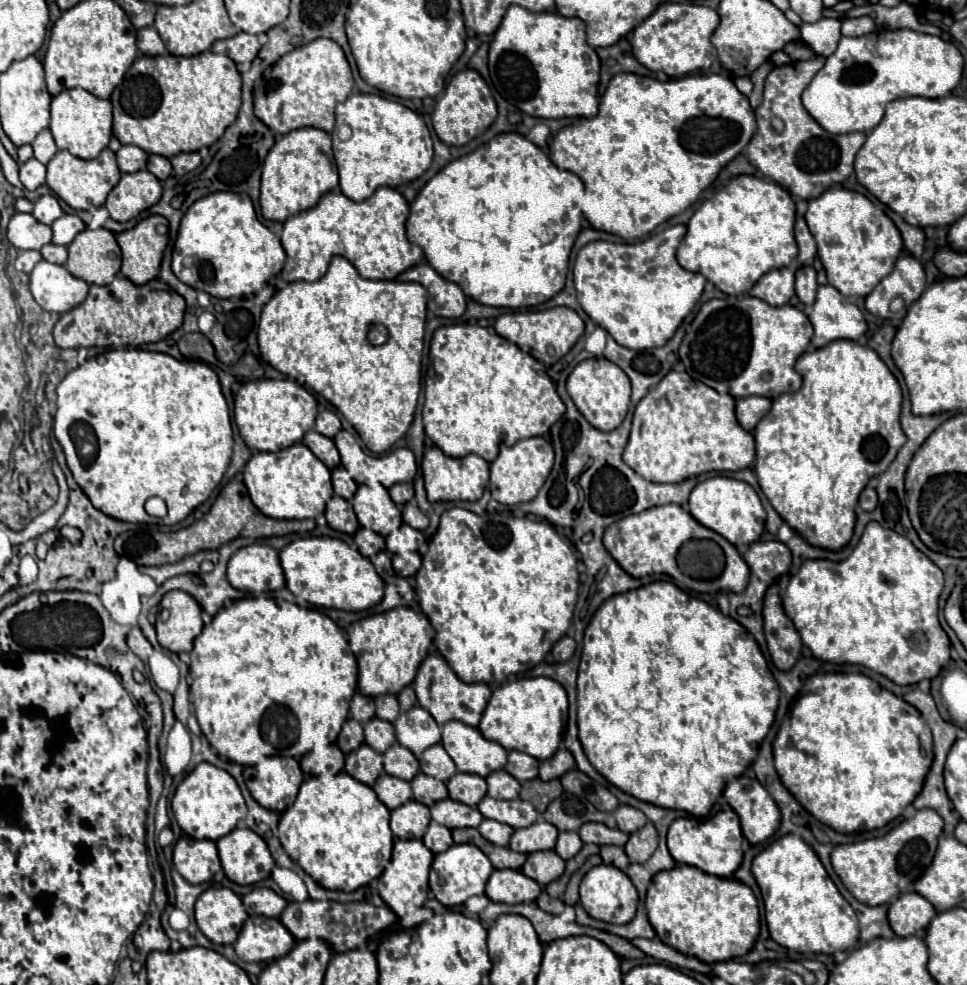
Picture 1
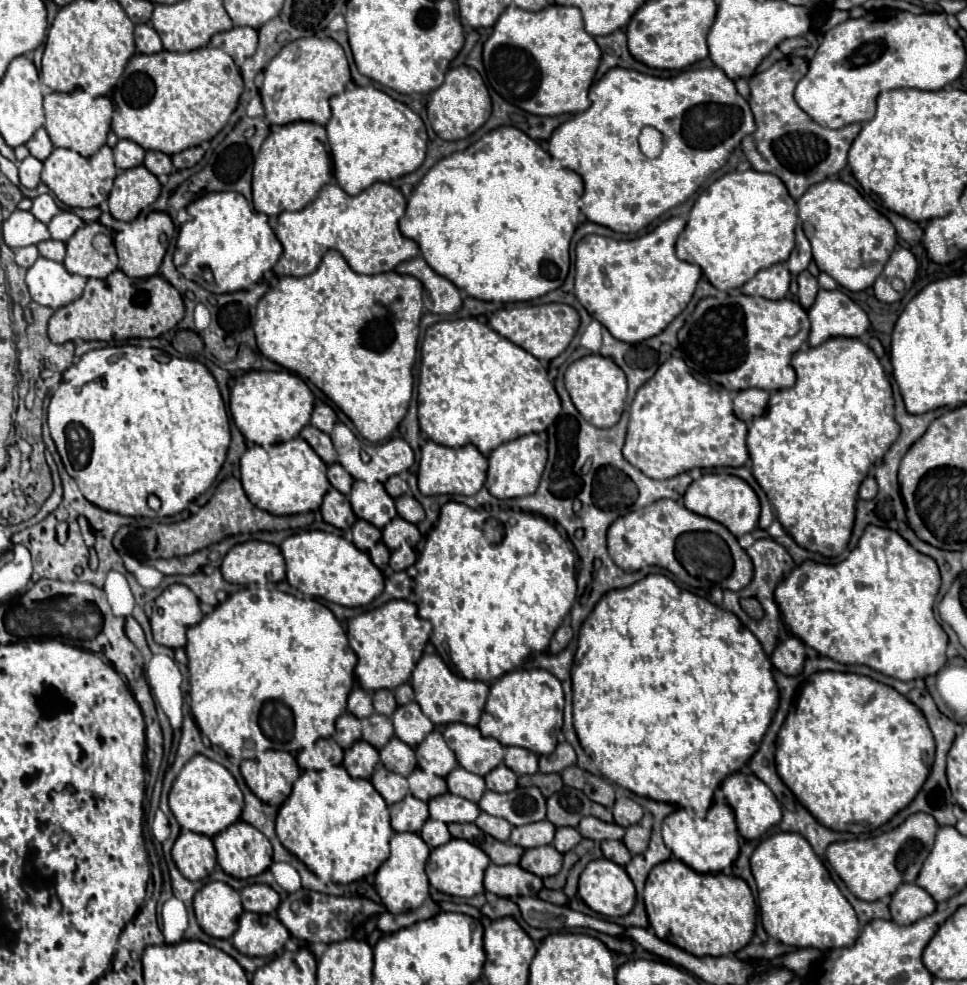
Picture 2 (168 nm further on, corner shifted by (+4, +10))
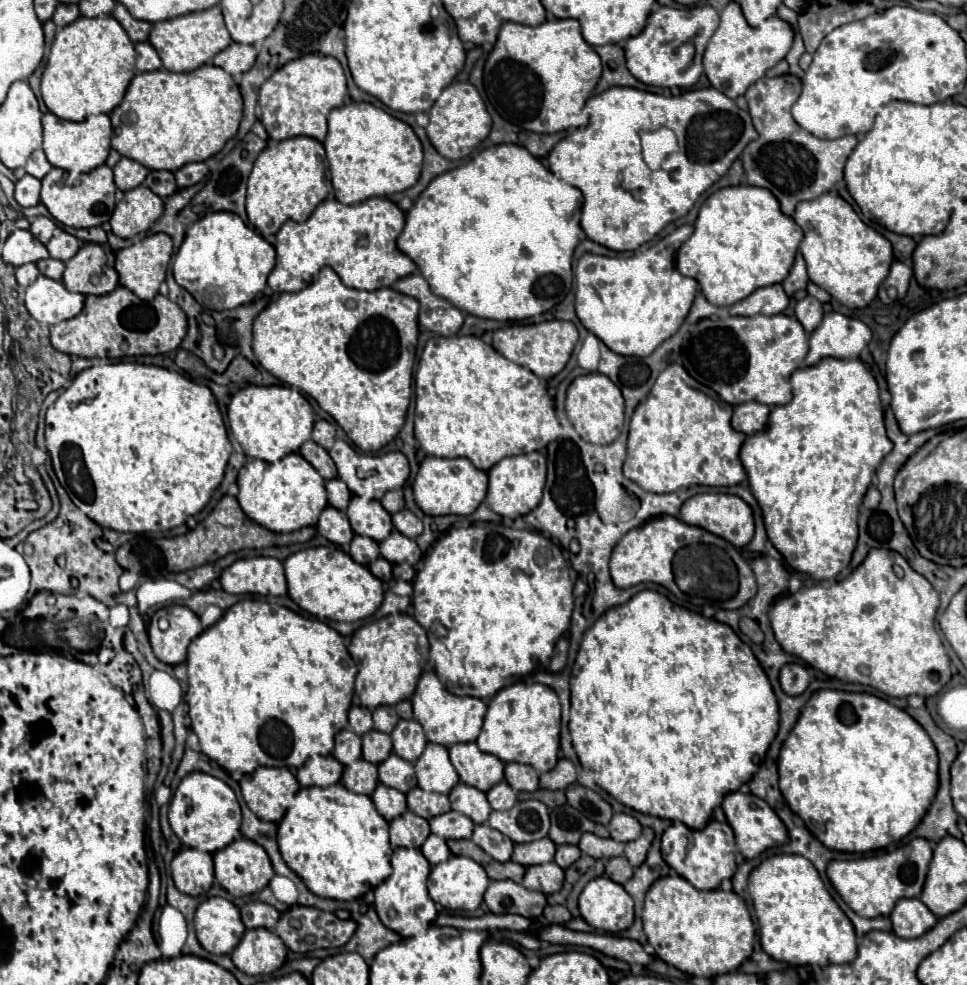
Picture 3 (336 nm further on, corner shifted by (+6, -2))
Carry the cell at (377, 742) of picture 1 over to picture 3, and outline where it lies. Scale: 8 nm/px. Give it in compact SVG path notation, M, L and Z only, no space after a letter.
M370 730L362 736L362 754L368 762L380 764L384 758L392 754L392 740L390 734L384 734L380 730Z

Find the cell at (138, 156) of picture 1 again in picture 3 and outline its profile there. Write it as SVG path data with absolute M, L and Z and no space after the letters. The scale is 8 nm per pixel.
M120 158L118 164L114 166L114 182L122 192L140 186L146 176L148 176L148 168L144 168L142 164L130 158Z

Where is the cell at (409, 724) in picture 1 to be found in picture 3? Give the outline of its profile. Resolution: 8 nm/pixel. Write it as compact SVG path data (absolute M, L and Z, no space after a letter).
M400 720L390 736L394 742L394 752L408 762L416 762L428 742L422 726L416 720Z

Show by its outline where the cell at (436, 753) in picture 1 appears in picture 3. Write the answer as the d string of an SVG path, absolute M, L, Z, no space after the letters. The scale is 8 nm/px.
M430 742L424 754L414 762L418 786L428 792L448 794L460 782L454 766L450 764L448 750L442 744Z

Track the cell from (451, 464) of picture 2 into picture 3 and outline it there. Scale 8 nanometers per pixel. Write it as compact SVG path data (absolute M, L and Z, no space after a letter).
M428 456L420 464L414 480L414 498L424 514L444 516L444 514L472 514L486 496L488 476L486 472L474 468L468 458L434 458Z

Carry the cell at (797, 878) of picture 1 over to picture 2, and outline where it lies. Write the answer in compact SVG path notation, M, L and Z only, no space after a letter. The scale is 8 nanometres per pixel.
M782 832L766 838L750 858L758 888L758 908L768 936L796 948L832 950L852 946L860 926L850 902L842 896L812 846L794 832Z

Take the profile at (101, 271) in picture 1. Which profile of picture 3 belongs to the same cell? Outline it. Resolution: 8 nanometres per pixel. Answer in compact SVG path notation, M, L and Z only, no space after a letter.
M86 242L66 262L62 282L70 292L80 292L86 296L112 292L118 284L112 250L94 242Z

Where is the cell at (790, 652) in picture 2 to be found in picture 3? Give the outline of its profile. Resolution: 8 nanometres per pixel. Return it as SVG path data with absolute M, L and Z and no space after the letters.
M788 664L784 670L780 670L780 684L788 696L798 696L810 684L810 674L800 664Z

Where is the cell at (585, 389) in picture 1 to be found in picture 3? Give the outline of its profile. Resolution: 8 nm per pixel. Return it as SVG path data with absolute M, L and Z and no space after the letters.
M592 372L578 376L566 392L566 414L576 432L592 444L610 444L618 438L624 426L624 398L620 388L604 374Z

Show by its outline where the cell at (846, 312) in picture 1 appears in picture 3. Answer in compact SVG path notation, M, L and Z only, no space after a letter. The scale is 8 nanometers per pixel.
M838 312L824 314L822 324L810 334L810 352L806 356L806 364L812 366L826 356L858 358L870 340L872 332L864 322Z

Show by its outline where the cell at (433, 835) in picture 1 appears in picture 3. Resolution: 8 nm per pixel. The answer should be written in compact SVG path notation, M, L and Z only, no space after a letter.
M434 834L426 838L426 842L422 844L420 850L428 858L430 864L440 864L440 862L444 862L444 860L448 860L452 856L452 852L446 846L446 840L444 838L438 838Z

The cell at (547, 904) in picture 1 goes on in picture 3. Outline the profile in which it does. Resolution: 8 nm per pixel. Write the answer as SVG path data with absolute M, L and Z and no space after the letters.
M546 906L542 914L550 924L566 924L572 916L566 910L566 906Z

